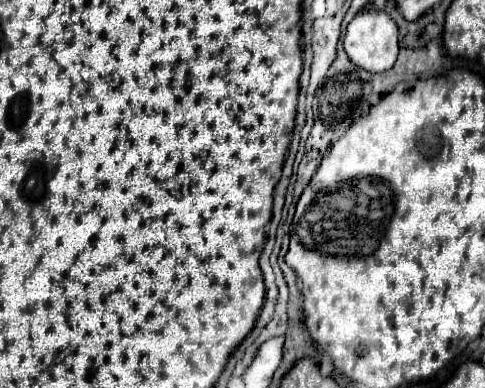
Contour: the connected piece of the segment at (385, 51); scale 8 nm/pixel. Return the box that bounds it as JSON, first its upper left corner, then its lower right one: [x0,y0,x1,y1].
[345,6,399,72]

